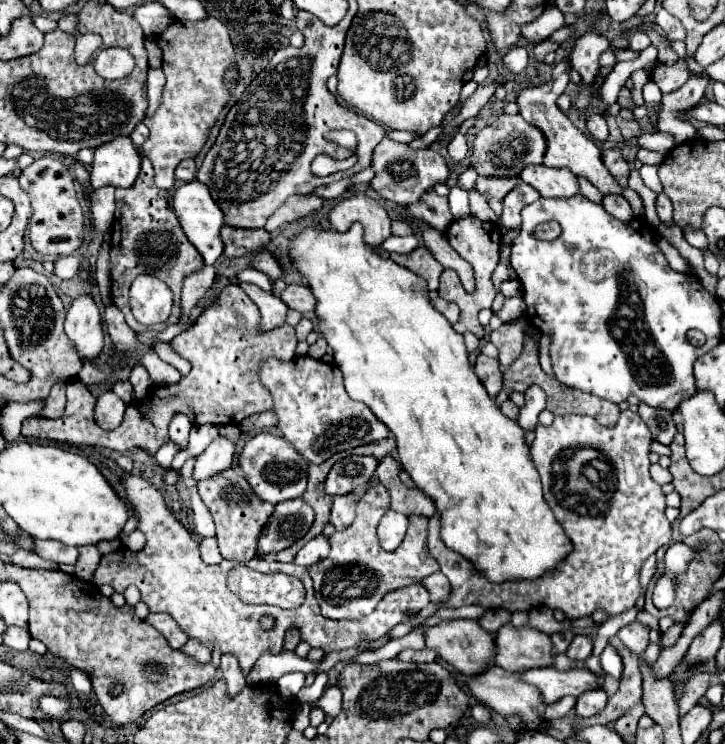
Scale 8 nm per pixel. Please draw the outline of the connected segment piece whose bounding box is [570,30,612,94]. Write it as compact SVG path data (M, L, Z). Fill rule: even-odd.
M590 30L590 32L586 32L574 40L574 46L570 52L570 62L572 62L572 68L578 70L580 76L584 78L582 94L592 92L590 86L594 82L598 68L600 68L600 64L598 64L600 54L610 50L610 48L612 48L612 42L596 30Z

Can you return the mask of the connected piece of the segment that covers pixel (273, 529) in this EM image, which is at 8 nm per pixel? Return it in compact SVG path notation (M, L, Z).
M284 500L274 508L272 518L258 538L258 554L276 554L300 540L314 522L314 510L302 500Z

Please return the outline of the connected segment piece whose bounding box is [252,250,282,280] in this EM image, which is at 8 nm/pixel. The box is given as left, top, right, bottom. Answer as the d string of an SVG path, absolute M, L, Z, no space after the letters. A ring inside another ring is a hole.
M264 250L254 258L254 264L252 264L252 266L254 266L256 270L264 272L270 280L278 280L278 278L282 278L282 270L280 270L276 258L274 258L272 254L264 252Z

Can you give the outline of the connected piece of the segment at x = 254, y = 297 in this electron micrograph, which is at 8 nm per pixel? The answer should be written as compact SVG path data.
M240 284L240 286L250 296L250 300L260 308L264 330L272 330L272 328L278 328L284 324L288 306L278 296L274 296L272 292L264 292L256 284Z

